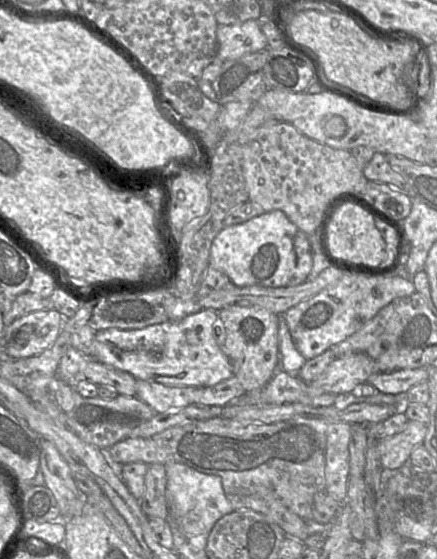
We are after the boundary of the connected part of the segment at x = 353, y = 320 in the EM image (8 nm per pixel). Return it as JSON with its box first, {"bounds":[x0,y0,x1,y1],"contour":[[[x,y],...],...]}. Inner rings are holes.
{"bounds":[283,273,415,360],"contour":[[[348,273],[337,283],[293,306],[283,316],[297,350],[310,360],[353,335],[393,300],[415,292],[411,277]]]}

